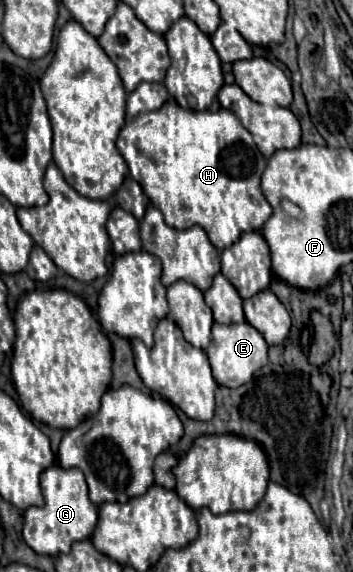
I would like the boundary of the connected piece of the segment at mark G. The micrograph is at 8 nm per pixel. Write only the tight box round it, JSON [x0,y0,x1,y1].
[23,466,97,556]

